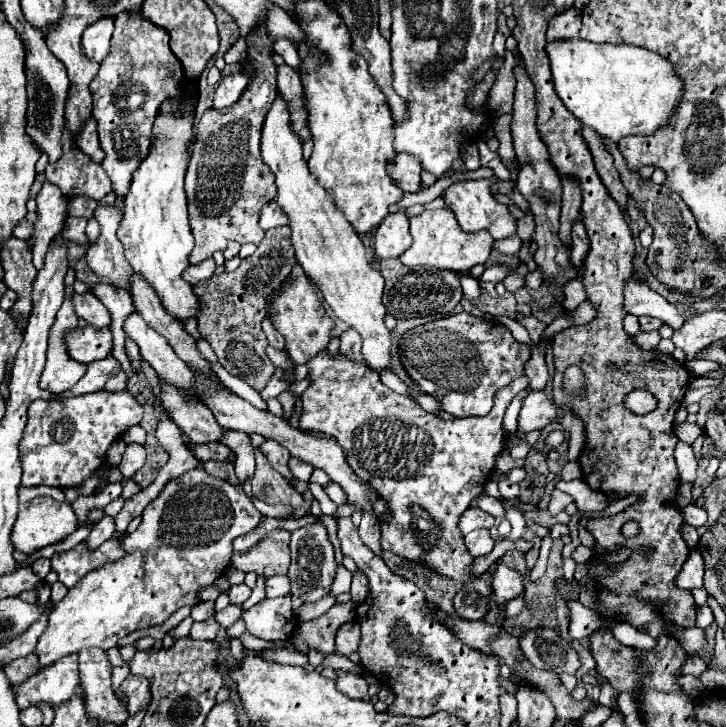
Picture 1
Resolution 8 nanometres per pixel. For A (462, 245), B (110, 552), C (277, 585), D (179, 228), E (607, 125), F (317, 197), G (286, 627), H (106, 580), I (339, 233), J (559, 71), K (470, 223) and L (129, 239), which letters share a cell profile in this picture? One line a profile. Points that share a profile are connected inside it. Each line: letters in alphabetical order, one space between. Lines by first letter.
A
B
C
D L
E J
F I
G
H
K

